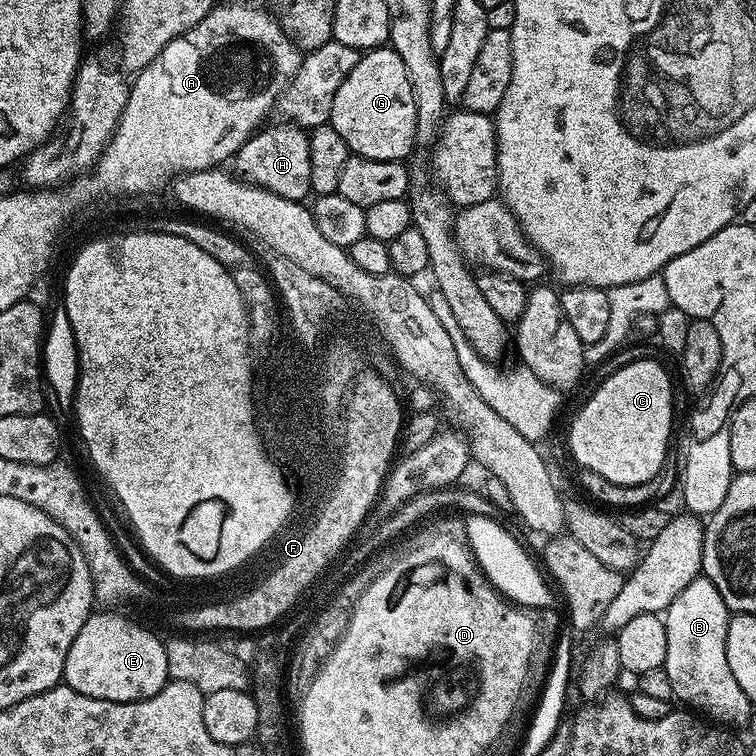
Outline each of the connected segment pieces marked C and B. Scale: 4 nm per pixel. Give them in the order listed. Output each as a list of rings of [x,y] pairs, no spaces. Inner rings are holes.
[[[641,358],[632,364],[626,365],[624,368],[615,369],[607,378],[606,382],[595,385],[592,397],[585,402],[580,408],[580,413],[572,420],[572,429],[568,432],[568,448],[572,451],[572,456],[581,465],[581,469],[593,472],[594,474],[602,474],[602,478],[606,478],[615,484],[622,486],[634,486],[646,482],[650,478],[654,478],[654,474],[658,474],[658,470],[665,467],[668,456],[668,439],[672,436],[672,380],[668,377],[668,372],[656,360],[647,360]]]
[[[707,578],[690,582],[690,586],[670,602],[662,619],[666,626],[666,662],[663,668],[670,678],[673,697],[717,725],[747,725],[754,715],[754,706],[746,694],[742,694],[742,686],[738,686],[730,671],[730,662],[726,662],[726,630],[730,613],[722,594],[718,594],[718,586]]]

